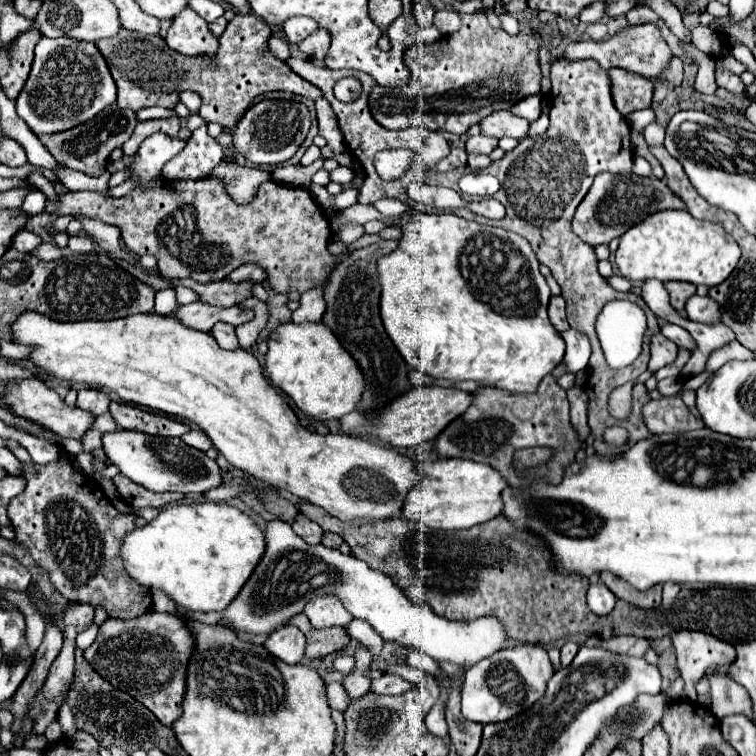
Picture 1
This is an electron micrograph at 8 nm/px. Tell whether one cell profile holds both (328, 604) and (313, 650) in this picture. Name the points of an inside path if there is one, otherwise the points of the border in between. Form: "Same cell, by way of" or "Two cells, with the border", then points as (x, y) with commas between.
Two cells, with the border (304, 612), (304, 614), (309, 618), (311, 625), (313, 627), (316, 627), (317, 629), (324, 629), (334, 626), (341, 626), (346, 628)

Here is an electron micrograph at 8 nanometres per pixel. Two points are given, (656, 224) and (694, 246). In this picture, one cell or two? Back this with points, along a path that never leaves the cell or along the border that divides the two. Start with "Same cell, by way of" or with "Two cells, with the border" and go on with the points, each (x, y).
Same cell, by way of (675, 245)

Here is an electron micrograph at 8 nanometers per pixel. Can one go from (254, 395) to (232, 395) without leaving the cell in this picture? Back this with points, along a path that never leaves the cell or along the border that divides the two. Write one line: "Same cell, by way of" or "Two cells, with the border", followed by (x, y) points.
Same cell, by way of (243, 393)

